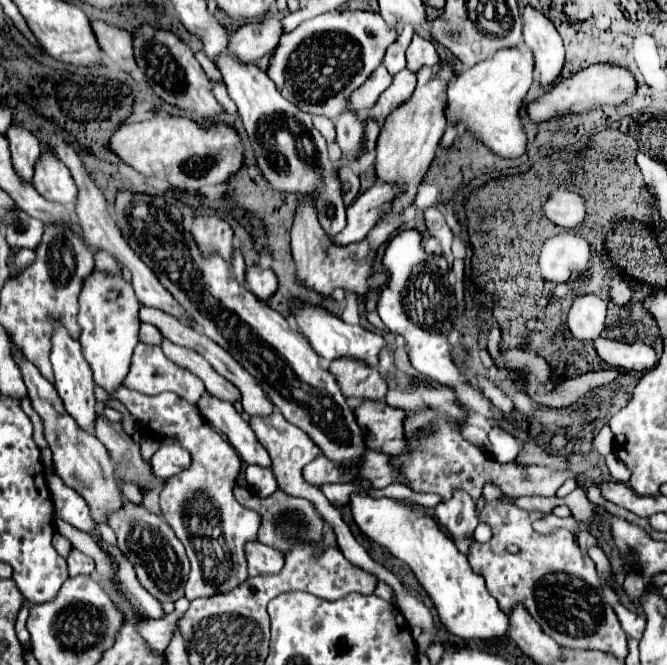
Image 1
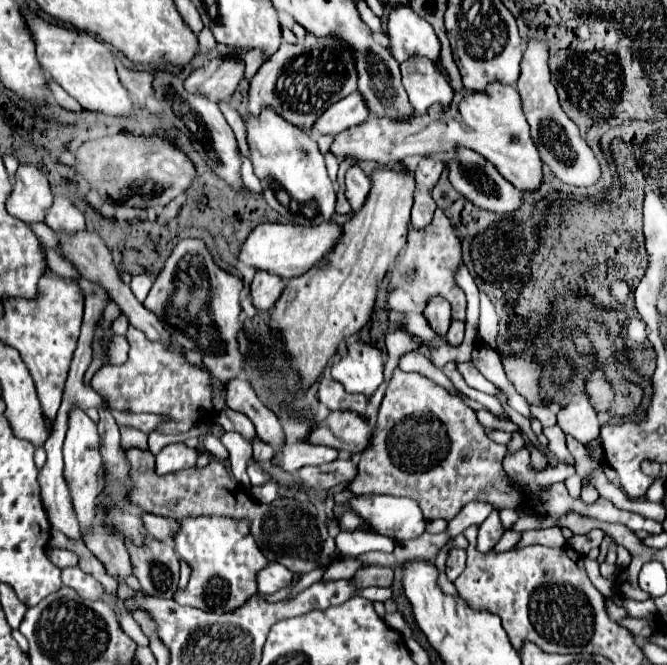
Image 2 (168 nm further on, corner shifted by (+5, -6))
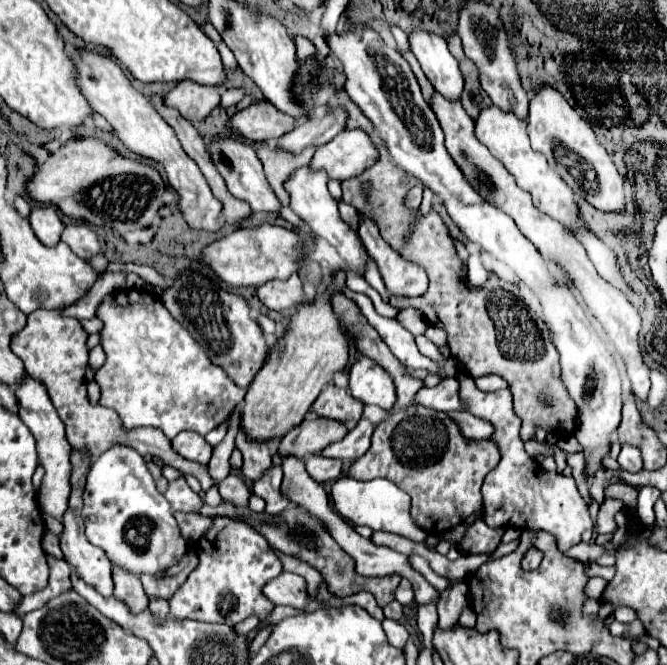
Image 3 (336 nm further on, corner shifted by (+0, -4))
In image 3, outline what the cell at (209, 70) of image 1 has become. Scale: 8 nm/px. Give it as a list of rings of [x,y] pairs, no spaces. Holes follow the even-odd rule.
[[[255,143],[255,153],[259,155],[259,161],[263,163],[267,181],[271,183],[277,199],[283,205],[289,205],[289,195],[283,189],[283,181],[301,165],[307,165],[311,161],[311,155],[317,147],[307,147],[303,155],[287,155],[287,151],[273,151],[265,143]]]

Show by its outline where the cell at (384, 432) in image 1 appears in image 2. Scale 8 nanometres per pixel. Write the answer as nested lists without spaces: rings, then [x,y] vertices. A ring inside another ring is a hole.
[[[330,413],[324,421],[314,423],[308,443],[328,445],[342,453],[360,453],[370,439],[370,425],[358,413]]]

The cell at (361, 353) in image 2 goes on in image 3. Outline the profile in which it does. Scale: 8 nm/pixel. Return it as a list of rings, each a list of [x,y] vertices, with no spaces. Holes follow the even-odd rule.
[[[359,357],[349,371],[349,393],[365,405],[391,409],[397,395],[389,373],[369,357]]]

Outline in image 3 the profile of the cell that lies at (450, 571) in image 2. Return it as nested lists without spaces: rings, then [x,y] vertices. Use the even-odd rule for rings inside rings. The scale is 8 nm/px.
[[[451,579],[449,587],[439,593],[437,611],[439,611],[439,627],[449,629],[457,623],[461,609],[469,603],[467,585],[463,579]]]

